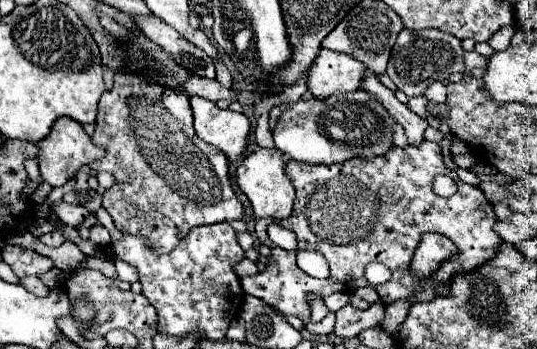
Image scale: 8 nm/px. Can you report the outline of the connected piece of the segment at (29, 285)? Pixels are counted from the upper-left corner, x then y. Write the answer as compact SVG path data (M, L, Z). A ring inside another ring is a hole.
M23 277L23 279L19 279L19 283L29 291L29 293L33 293L33 295L49 295L51 293L51 289L39 279L39 277Z

